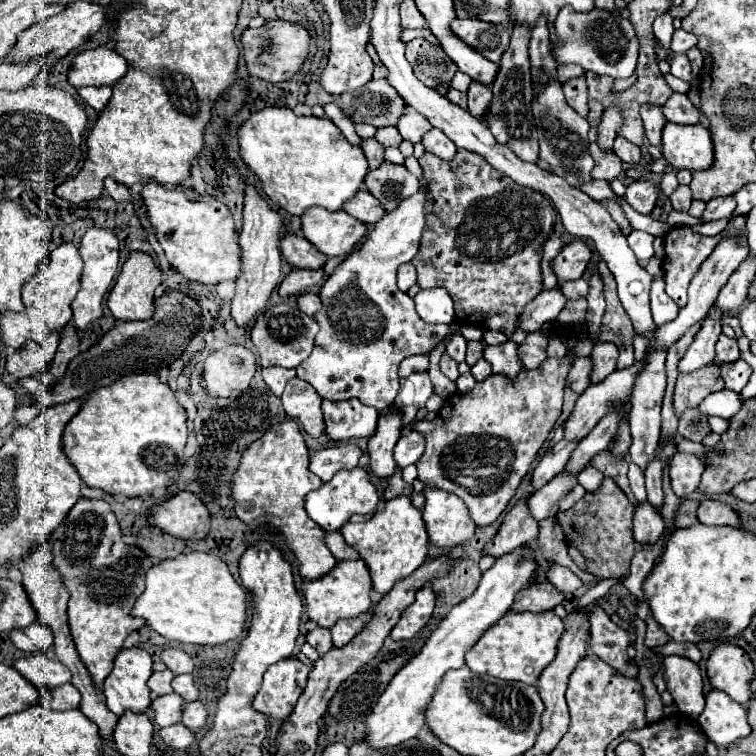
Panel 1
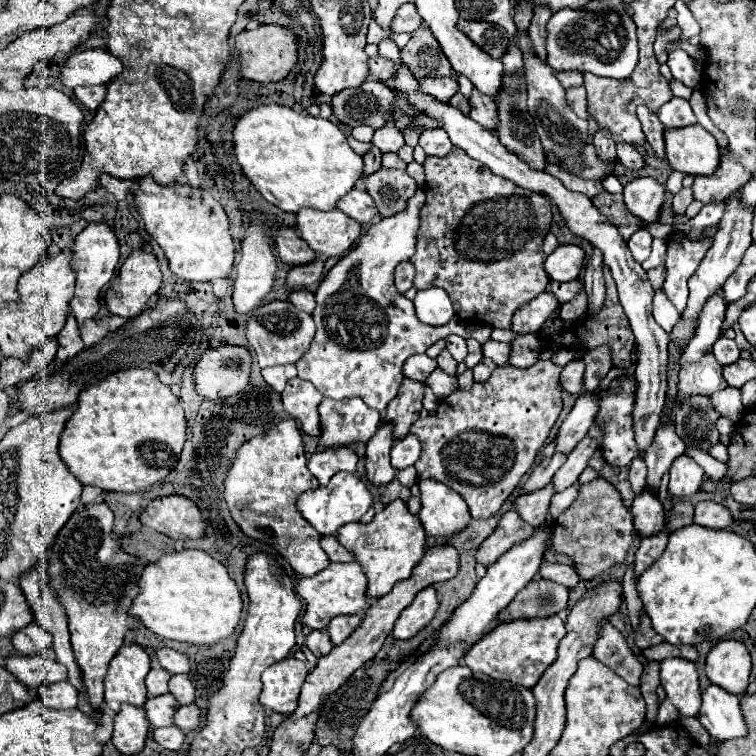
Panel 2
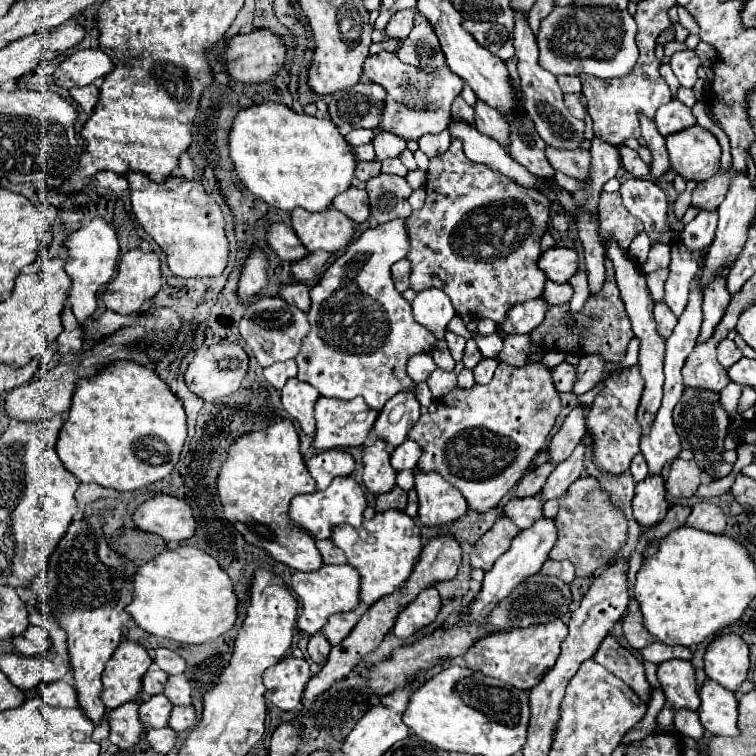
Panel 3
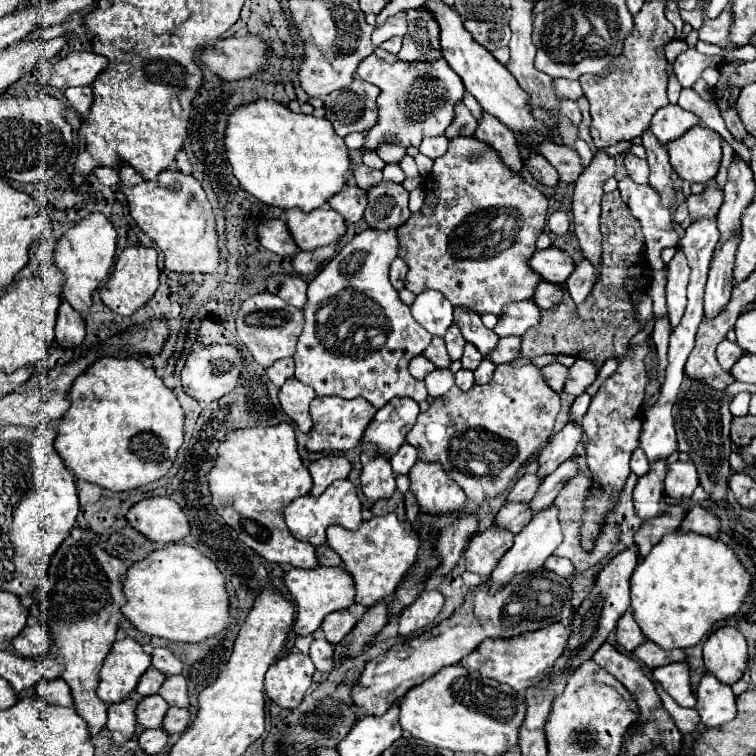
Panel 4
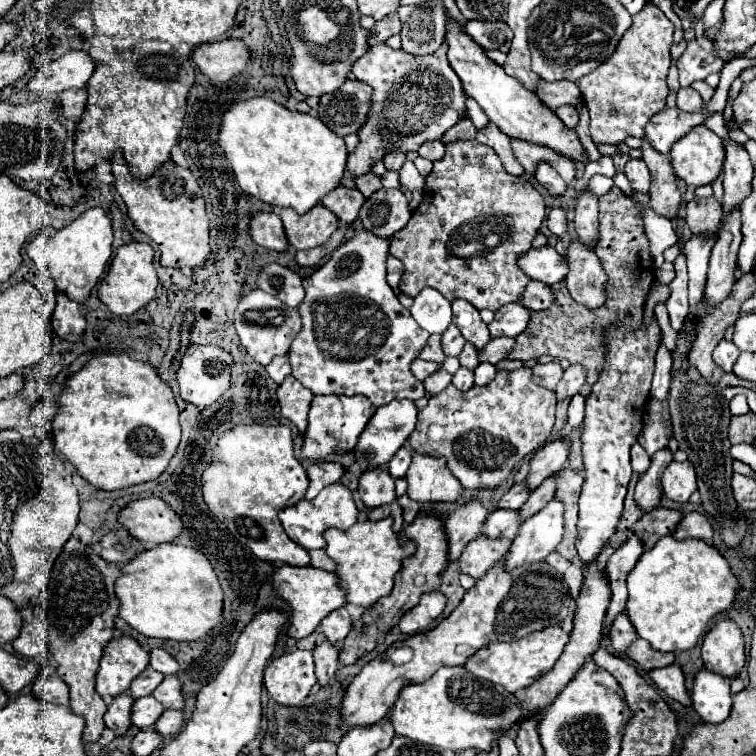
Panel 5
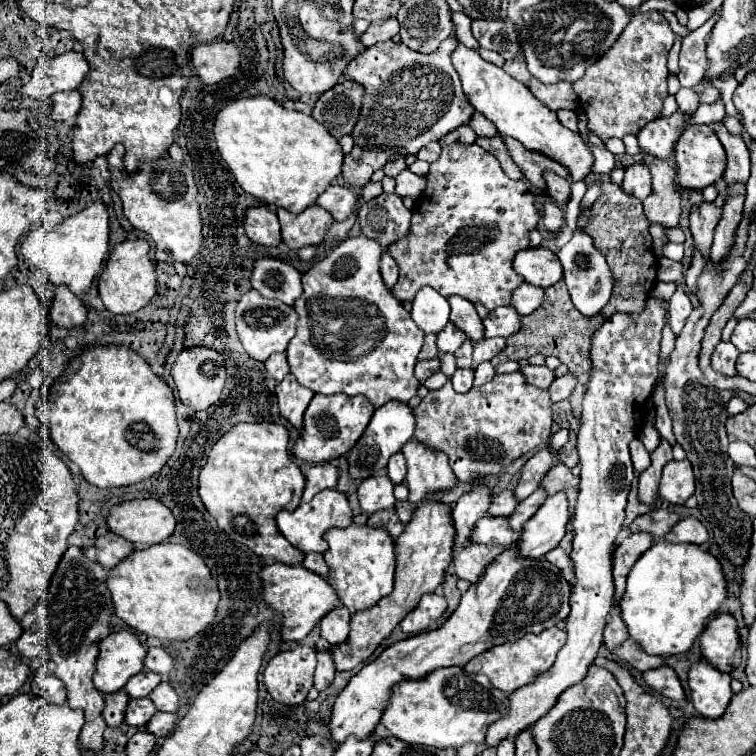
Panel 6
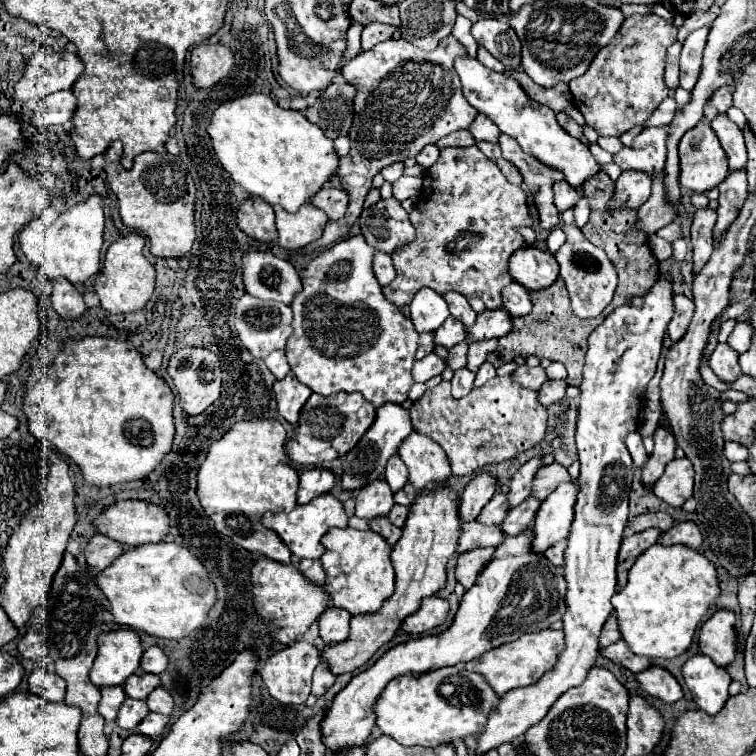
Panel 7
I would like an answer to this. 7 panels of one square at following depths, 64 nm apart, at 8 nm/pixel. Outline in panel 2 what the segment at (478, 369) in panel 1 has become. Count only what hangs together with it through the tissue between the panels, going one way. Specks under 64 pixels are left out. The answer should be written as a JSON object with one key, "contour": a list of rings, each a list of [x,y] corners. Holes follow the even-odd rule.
{"contour":[[[482,358],[480,364],[476,364],[476,368],[474,368],[474,380],[476,382],[486,382],[490,378],[490,374],[494,372],[494,368],[496,368],[496,364],[492,364],[492,360]]]}

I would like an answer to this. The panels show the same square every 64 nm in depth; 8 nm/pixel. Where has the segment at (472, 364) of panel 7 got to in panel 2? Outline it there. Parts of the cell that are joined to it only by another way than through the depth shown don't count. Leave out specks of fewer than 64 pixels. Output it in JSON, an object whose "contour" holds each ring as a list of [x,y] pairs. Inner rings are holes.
{"contour":[[[536,334],[516,336],[510,344],[512,344],[512,356],[508,360],[516,368],[532,366],[538,360],[538,354],[542,350],[542,342],[540,342],[540,338]]]}

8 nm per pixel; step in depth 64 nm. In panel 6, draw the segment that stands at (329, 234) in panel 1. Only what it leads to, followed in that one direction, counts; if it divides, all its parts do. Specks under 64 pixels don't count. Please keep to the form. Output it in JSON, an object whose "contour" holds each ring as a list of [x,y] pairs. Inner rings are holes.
{"contour":[[[310,204],[300,214],[292,214],[284,208],[278,208],[276,214],[282,228],[282,242],[290,250],[298,250],[310,244],[320,244],[326,236],[326,230],[334,222],[332,216],[316,204]]]}

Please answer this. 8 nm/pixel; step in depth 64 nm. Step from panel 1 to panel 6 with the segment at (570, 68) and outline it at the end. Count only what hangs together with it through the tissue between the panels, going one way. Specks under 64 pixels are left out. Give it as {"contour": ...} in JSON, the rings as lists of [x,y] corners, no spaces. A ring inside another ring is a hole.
{"contour":[[[536,78],[528,80],[528,90],[542,102],[546,104],[550,110],[576,110],[578,108],[578,98],[572,90],[570,82],[558,82],[558,84],[542,84]]]}

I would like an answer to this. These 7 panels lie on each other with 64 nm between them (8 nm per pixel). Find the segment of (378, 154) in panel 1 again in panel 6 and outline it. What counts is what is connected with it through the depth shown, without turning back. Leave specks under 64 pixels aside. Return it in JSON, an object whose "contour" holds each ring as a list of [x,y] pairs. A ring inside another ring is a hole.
{"contour":[[[368,182],[368,184],[364,186],[364,190],[362,190],[362,200],[368,202],[368,200],[380,196],[380,194],[382,194],[382,184],[380,184],[380,182]]]}

